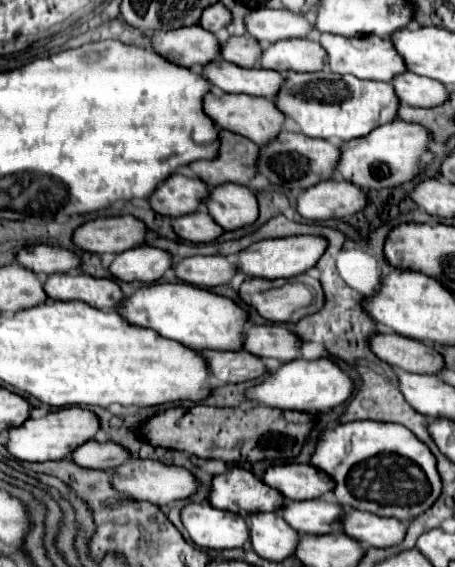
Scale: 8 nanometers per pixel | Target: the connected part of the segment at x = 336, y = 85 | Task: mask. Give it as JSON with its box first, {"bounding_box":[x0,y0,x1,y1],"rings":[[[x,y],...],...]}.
{"bounding_box":[276,70,400,142],"rings":[[[320,70],[310,74],[286,72],[286,82],[276,96],[276,106],[288,118],[292,118],[306,136],[350,142],[394,120],[400,100],[394,96],[394,86],[390,82],[370,82],[354,76],[340,76],[330,70]]]}

